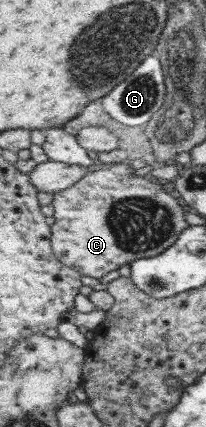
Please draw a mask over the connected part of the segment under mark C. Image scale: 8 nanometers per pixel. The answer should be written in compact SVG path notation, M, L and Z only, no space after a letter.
M93 162L78 182L52 193L51 251L81 276L99 279L134 259L160 254L189 225L176 199L162 191L162 181L133 175L127 162Z

